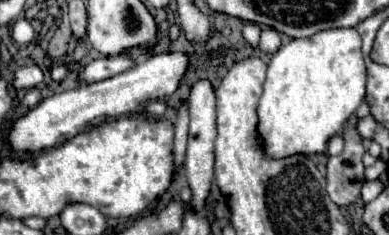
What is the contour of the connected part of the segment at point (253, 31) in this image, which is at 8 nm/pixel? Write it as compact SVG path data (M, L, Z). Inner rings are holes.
M245 22L245 26L243 26L243 38L251 46L257 46L259 44L259 26L253 24L253 22Z

